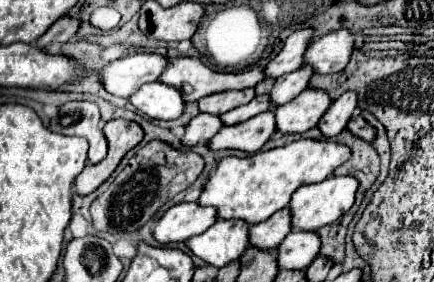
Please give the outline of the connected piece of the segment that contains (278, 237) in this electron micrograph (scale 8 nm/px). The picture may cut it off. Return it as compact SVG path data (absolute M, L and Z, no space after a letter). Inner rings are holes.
M283 208L275 212L271 218L267 218L265 222L251 226L249 242L257 248L269 250L269 248L277 248L279 242L283 242L283 238L289 232L291 232L291 210Z

